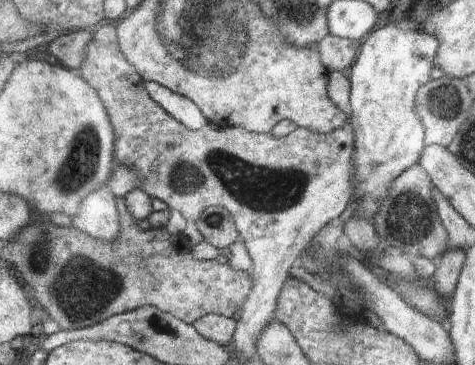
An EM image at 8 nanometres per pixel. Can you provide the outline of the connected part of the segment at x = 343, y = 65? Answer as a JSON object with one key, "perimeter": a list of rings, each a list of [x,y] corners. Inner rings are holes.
{"perimeter":[[[329,34],[318,44],[323,65],[332,72],[347,73],[355,61],[361,43]]]}

